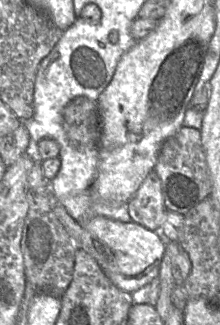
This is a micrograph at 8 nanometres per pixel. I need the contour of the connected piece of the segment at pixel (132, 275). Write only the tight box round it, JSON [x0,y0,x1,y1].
[83,215,166,293]

